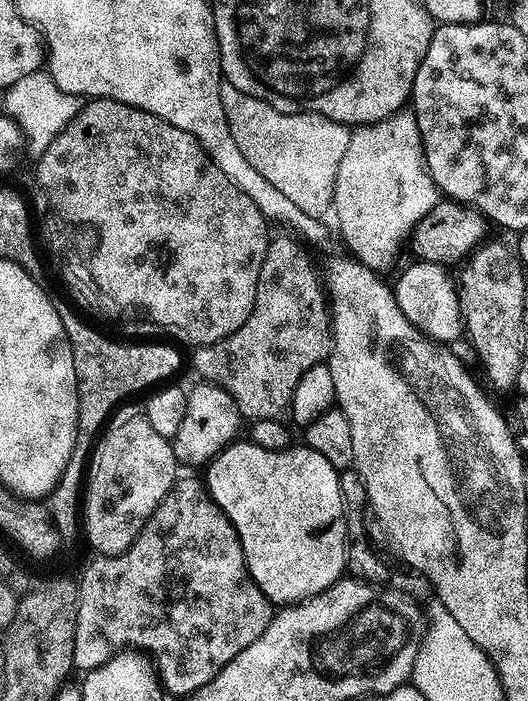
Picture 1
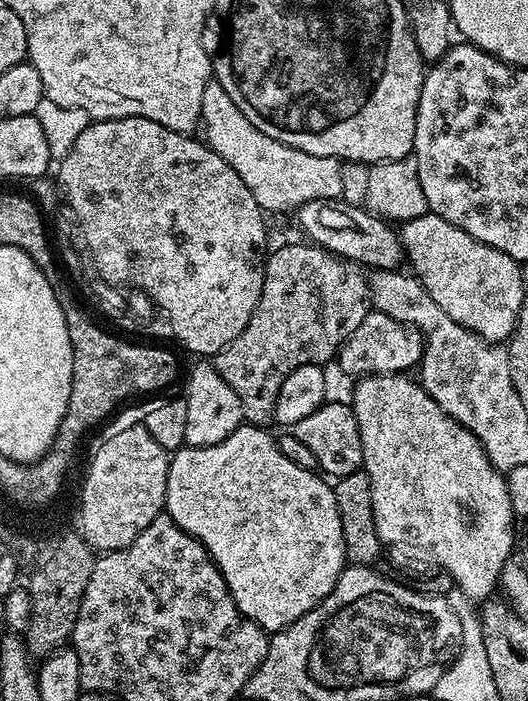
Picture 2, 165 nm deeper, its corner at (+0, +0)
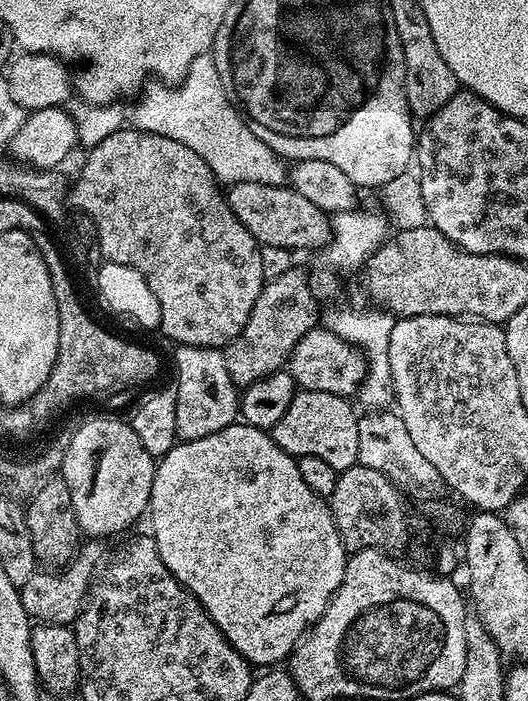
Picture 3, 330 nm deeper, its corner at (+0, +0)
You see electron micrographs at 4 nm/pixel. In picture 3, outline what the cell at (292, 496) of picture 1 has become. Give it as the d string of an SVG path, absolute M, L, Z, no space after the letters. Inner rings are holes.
M237 422L218 430L214 434L206 434L206 438L177 442L165 456L159 457L154 482L152 483L152 502L150 517L152 529L150 535L156 541L158 554L162 562L166 562L166 570L174 574L174 578L206 610L206 614L222 630L222 634L230 642L238 654L253 666L276 666L279 662L287 661L296 645L304 638L305 632L316 623L324 613L326 606L332 601L340 583L344 581L344 566L346 553L342 546L342 538L336 529L332 512L328 508L328 501L323 496L314 494L310 486L306 486L302 474L298 474L297 457L283 452L272 440L265 429L255 428L243 422Z

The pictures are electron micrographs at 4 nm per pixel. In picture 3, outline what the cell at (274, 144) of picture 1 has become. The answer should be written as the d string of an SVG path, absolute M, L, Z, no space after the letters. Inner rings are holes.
M211 54L194 58L186 78L175 86L155 78L149 79L136 102L132 110L130 108L131 127L150 134L162 134L162 138L174 138L174 142L190 146L190 150L194 150L194 154L198 154L198 158L210 166L221 185L285 183L285 161L274 150L270 150L270 146L266 146L266 142L262 142L262 138L250 130L250 126L246 126L240 109L230 102L222 86L222 78L218 78Z

